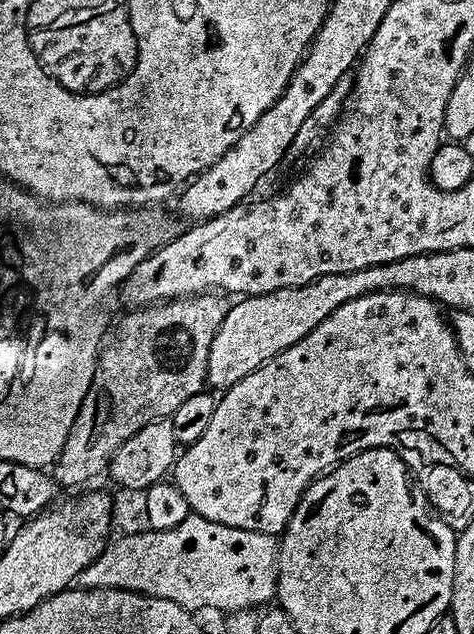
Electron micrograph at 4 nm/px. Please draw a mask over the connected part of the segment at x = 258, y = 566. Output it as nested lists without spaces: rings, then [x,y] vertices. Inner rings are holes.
[[[191,514],[173,529],[130,533],[118,539],[82,570],[79,587],[121,588],[166,598],[189,610],[224,608],[225,613],[259,609],[259,604],[276,595],[278,540],[265,532],[242,530]]]

